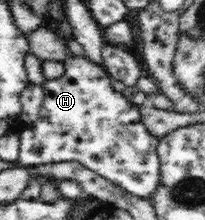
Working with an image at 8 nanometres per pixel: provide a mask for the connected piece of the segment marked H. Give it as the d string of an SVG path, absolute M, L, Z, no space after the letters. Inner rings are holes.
M72 54L62 63L65 74L61 78L47 80L42 86L44 101L39 118L19 131L18 164L31 168L52 163L77 162L93 170L93 173L103 176L124 193L132 197L151 199L159 190L162 178L157 152L160 138L147 131L137 105L132 104L129 108L117 106L119 92L112 87L112 79L103 66L95 64L85 56L75 57Z

